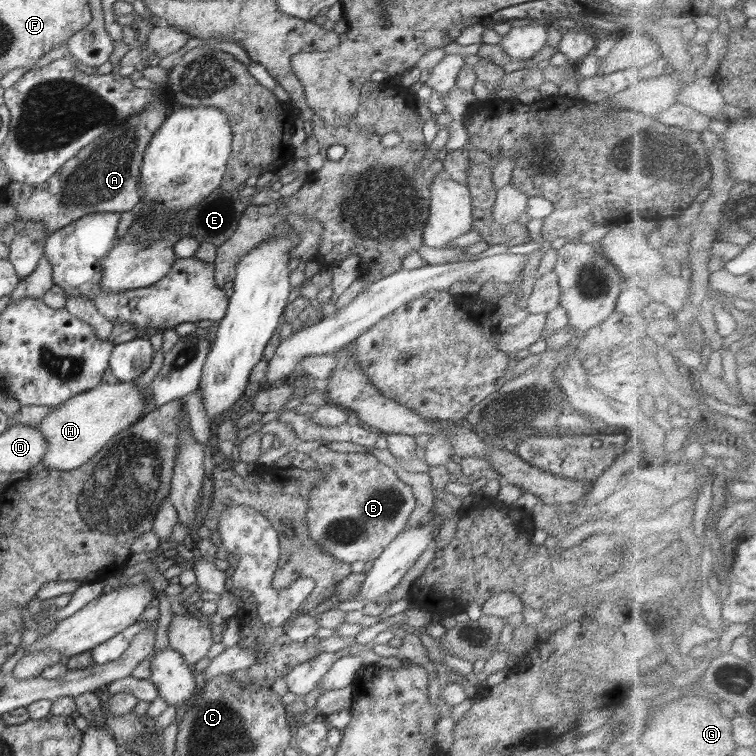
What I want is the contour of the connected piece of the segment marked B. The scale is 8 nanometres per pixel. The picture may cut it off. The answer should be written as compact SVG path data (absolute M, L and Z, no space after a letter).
M323 445L310 456L316 462L315 469L324 474L308 499L306 522L310 540L340 562L352 564L378 558L408 524L416 506L412 488L371 453L332 452Z

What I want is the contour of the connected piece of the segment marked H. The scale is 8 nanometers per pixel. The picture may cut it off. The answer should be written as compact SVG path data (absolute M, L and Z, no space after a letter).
M103 382L69 398L66 402L53 407L48 415L35 427L42 432L47 450L42 462L47 469L75 470L88 462L120 431L132 426L142 418L148 407L148 394L134 382L109 384Z

